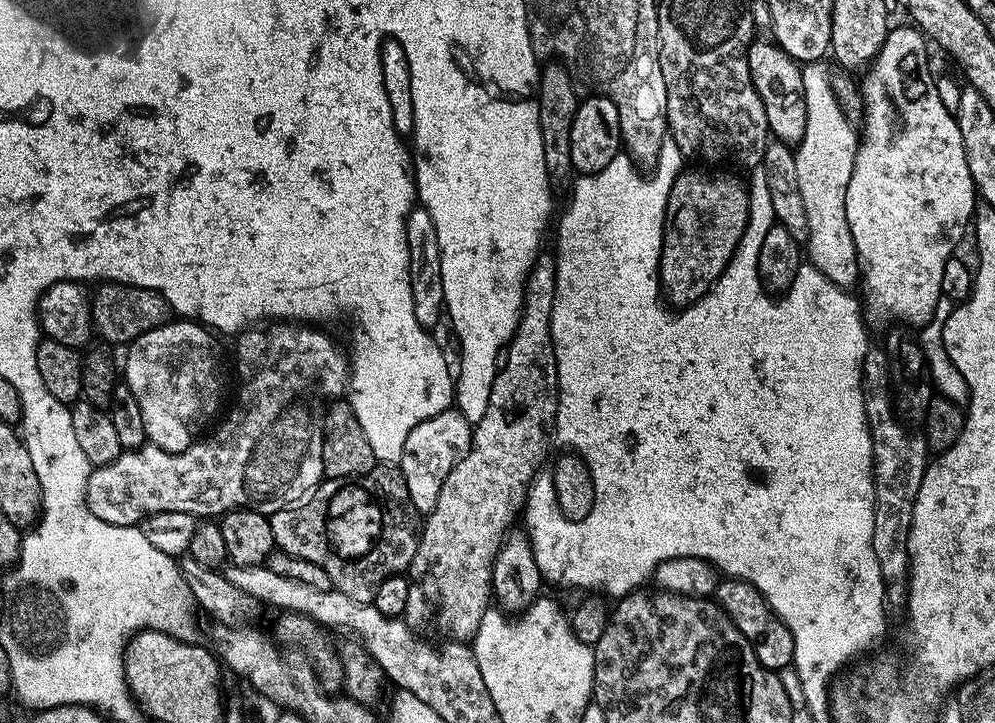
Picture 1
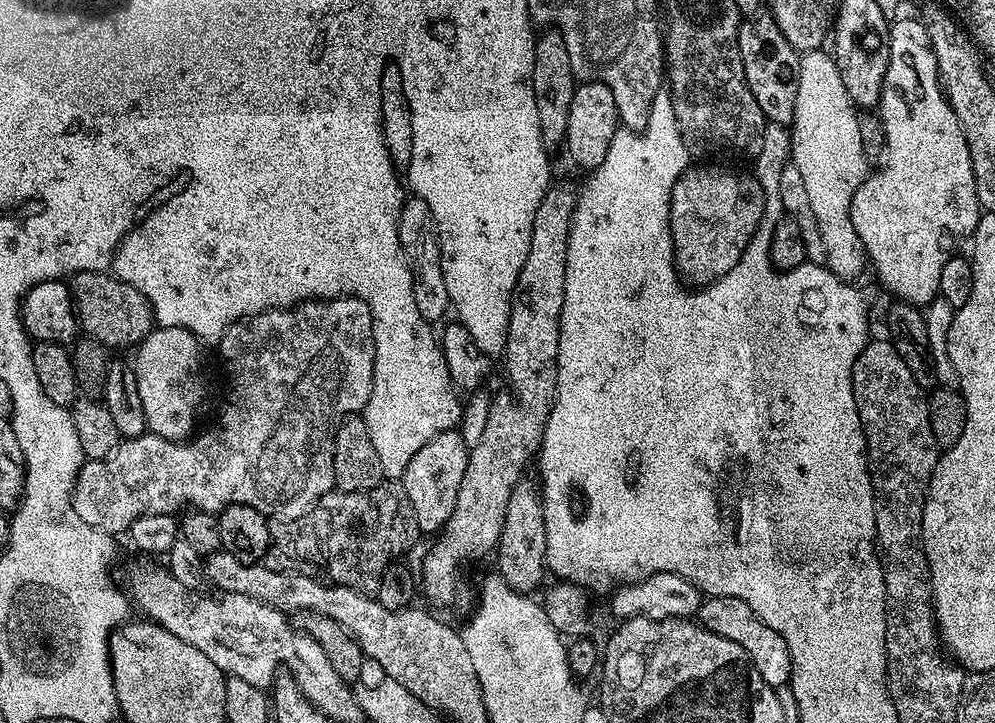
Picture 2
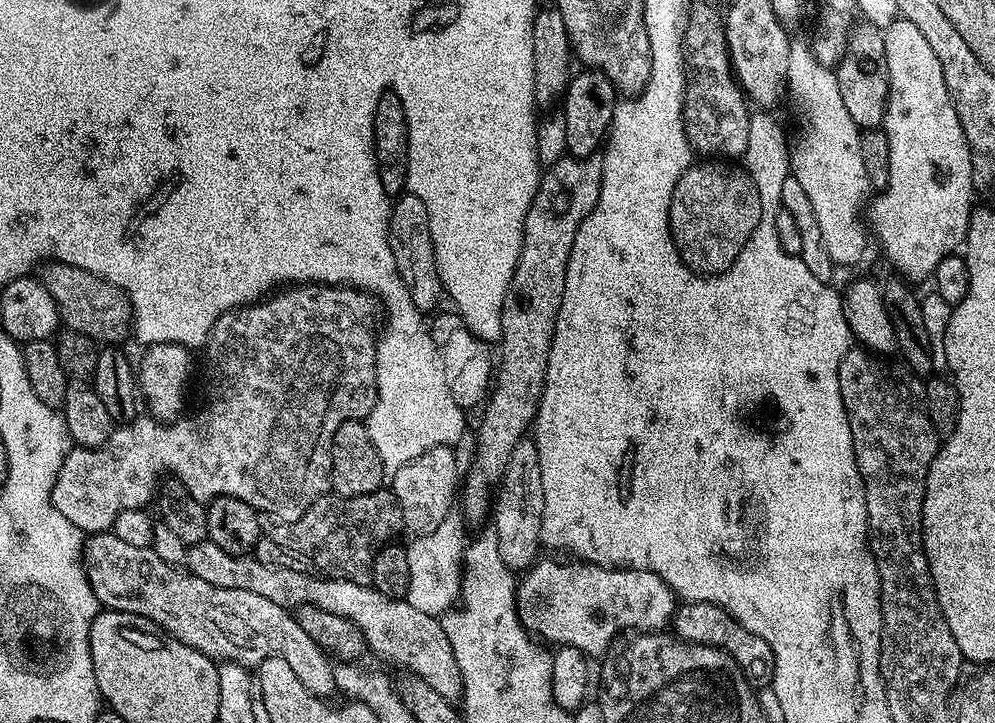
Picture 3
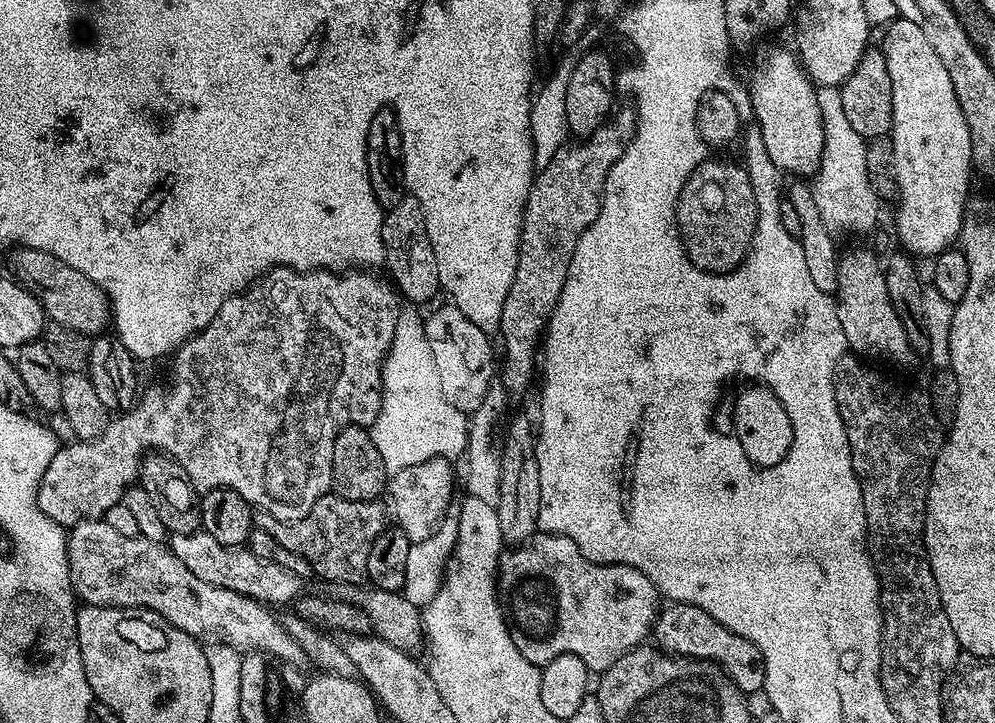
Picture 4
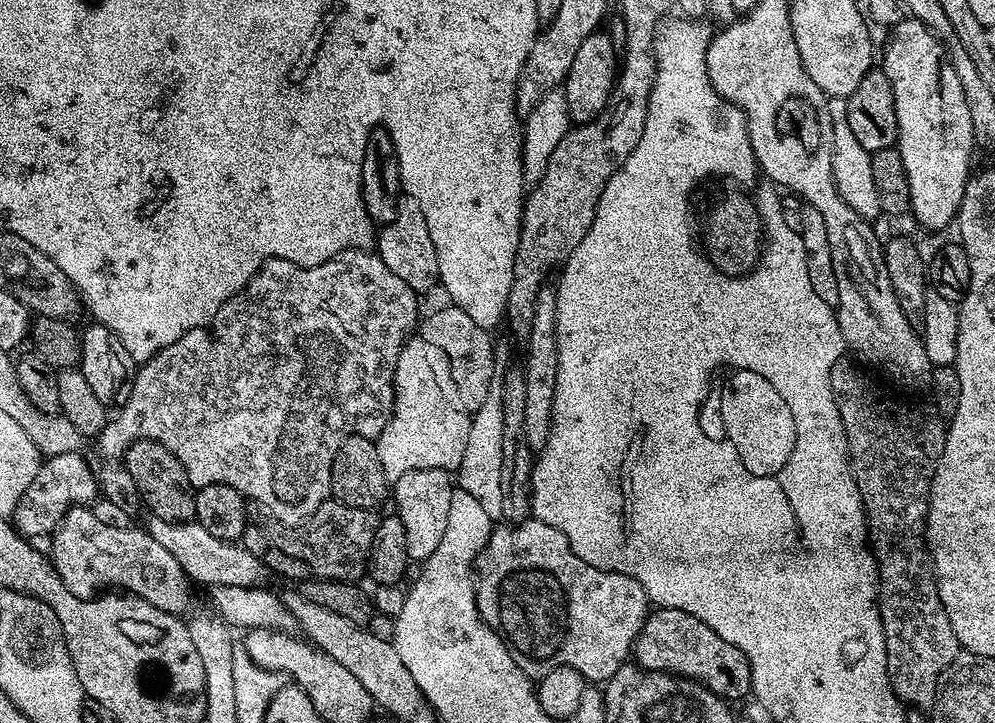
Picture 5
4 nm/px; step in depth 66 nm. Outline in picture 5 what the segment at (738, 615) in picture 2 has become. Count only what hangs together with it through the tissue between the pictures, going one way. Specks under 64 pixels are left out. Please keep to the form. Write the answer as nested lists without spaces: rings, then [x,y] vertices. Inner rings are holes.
[[[653,607],[644,620],[634,645],[634,660],[645,672],[668,672],[704,685],[729,702],[746,697],[752,690],[752,667],[742,650],[714,634],[706,622],[677,608]]]

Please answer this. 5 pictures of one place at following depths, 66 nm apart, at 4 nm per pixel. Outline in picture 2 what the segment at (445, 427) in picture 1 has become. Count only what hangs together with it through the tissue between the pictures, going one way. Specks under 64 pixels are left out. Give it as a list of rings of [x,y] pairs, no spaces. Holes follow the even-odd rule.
[[[449,430],[434,434],[408,460],[402,477],[402,491],[405,500],[412,507],[412,516],[421,533],[439,533],[448,520],[453,510],[453,499],[466,468],[469,451],[469,445],[460,437],[459,431]]]

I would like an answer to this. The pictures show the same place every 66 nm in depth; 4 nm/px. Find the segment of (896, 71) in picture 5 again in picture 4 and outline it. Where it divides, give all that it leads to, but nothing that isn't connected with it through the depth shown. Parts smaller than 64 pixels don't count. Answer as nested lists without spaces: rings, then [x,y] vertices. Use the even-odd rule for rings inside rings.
[[[896,18],[888,28],[882,51],[892,83],[890,139],[900,182],[896,232],[913,257],[935,258],[959,241],[964,225],[964,209],[970,199],[968,187],[974,177],[970,130],[942,58],[914,22]]]

